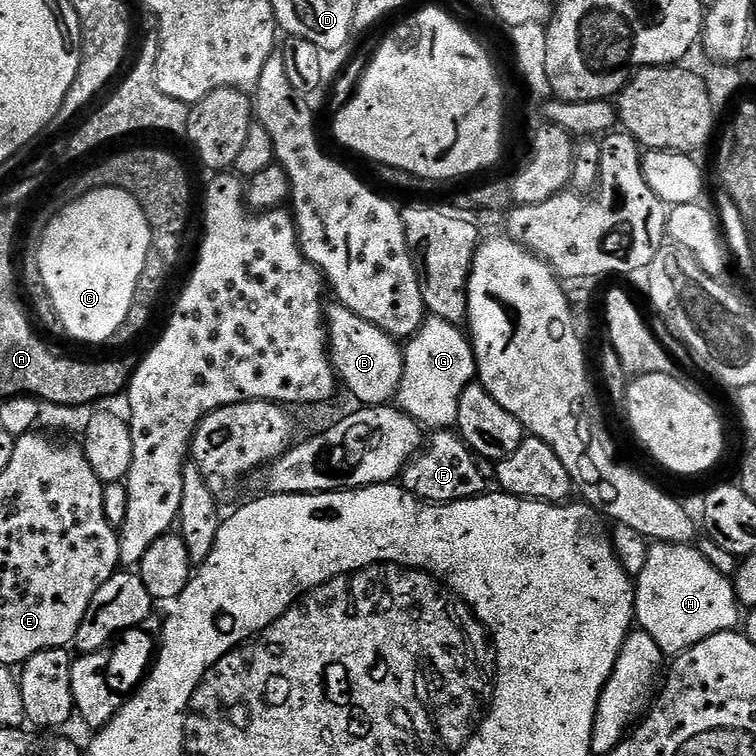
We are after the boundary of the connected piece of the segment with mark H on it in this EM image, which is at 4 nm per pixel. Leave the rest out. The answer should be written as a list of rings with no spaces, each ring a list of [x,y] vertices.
[[[653,543],[646,554],[646,567],[642,574],[634,577],[636,585],[636,619],[639,631],[650,634],[654,642],[664,651],[665,657],[675,658],[690,646],[710,638],[710,634],[730,632],[742,620],[742,605],[736,599],[733,581],[718,574],[710,562],[701,554],[699,547],[692,544],[657,544]]]

